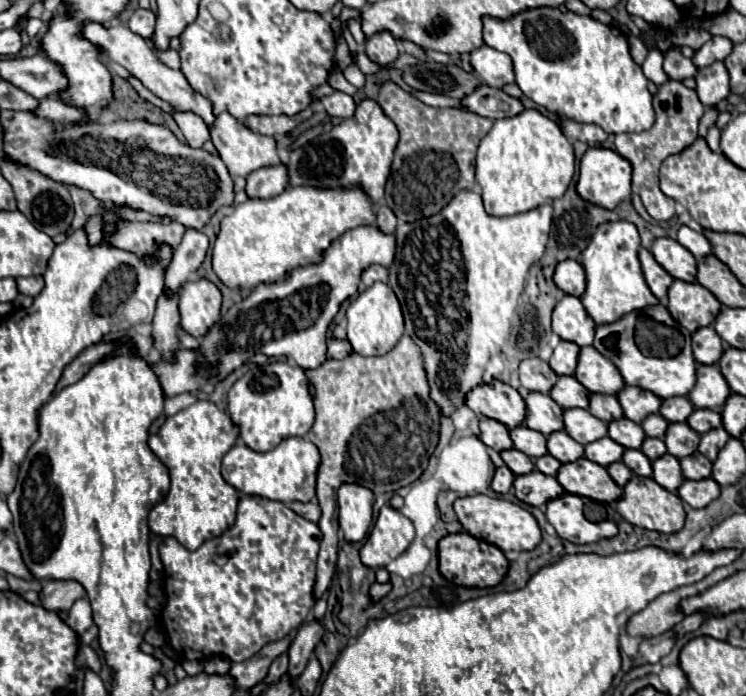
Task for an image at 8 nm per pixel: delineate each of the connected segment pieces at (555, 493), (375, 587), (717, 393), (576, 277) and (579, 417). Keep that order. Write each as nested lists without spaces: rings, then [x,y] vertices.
[[[536,469],[526,475],[518,475],[514,479],[514,495],[520,501],[534,505],[534,507],[546,505],[550,499],[560,497],[562,493],[564,489],[554,477],[544,475],[542,471],[536,471]]]
[[[375,582],[371,585],[369,593],[374,601],[378,601],[386,597],[388,593],[390,593],[391,589],[392,585],[390,582],[387,582],[385,584]]]
[[[698,363],[696,367],[696,383],[688,393],[688,399],[694,407],[720,409],[730,395],[730,387],[720,373],[720,367],[714,363],[712,367]]]
[[[566,259],[566,261],[560,261],[554,269],[554,275],[552,275],[554,283],[568,295],[574,295],[574,297],[582,297],[584,289],[586,289],[586,275],[584,275],[584,269],[578,261],[574,259]]]
[[[572,409],[572,411],[564,411],[564,431],[578,441],[580,445],[588,445],[600,437],[606,435],[608,423],[602,419],[596,419],[590,411],[580,411],[580,409]]]

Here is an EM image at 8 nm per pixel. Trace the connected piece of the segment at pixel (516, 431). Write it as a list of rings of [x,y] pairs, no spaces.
[[[526,425],[510,429],[510,439],[512,439],[512,443],[514,443],[514,447],[518,451],[526,453],[532,459],[538,459],[540,455],[548,453],[548,449],[546,449],[546,437],[540,435],[540,431],[532,431]]]

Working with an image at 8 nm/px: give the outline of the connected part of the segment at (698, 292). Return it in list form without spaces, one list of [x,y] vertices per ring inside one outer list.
[[[676,279],[668,289],[666,307],[680,327],[690,333],[710,325],[720,313],[720,301],[700,283],[686,283]]]

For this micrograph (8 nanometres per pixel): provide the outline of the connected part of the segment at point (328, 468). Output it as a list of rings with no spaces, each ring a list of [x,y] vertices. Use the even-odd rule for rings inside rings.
[[[404,335],[398,345],[382,355],[382,357],[362,357],[358,353],[348,355],[342,361],[324,361],[316,371],[306,371],[308,381],[314,385],[314,407],[316,407],[316,421],[308,433],[308,439],[318,447],[320,451],[320,467],[318,467],[318,479],[316,479],[316,497],[322,507],[322,517],[318,521],[318,527],[322,531],[322,543],[318,553],[318,577],[314,585],[314,595],[320,597],[336,571],[336,551],[338,551],[338,513],[336,513],[336,491],[344,483],[358,483],[362,487],[368,487],[374,495],[398,491],[400,487],[406,487],[420,479],[424,469],[428,467],[428,459],[434,453],[438,439],[440,439],[440,409],[436,403],[428,399],[428,379],[424,371],[424,357],[420,355],[420,347],[416,347],[414,339],[410,335]],[[396,417],[396,423],[400,419],[400,429],[396,431],[392,423],[392,431],[388,431],[388,419]]]

